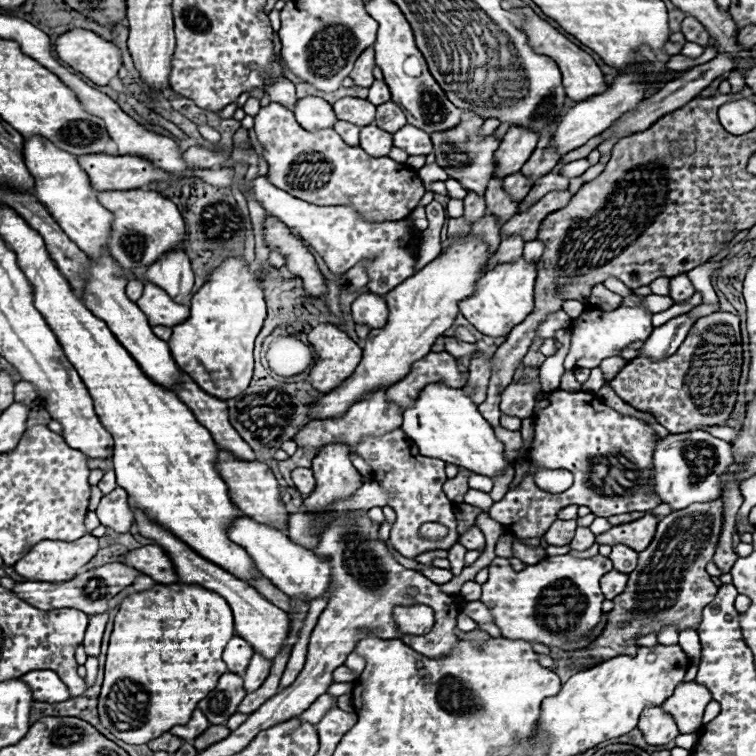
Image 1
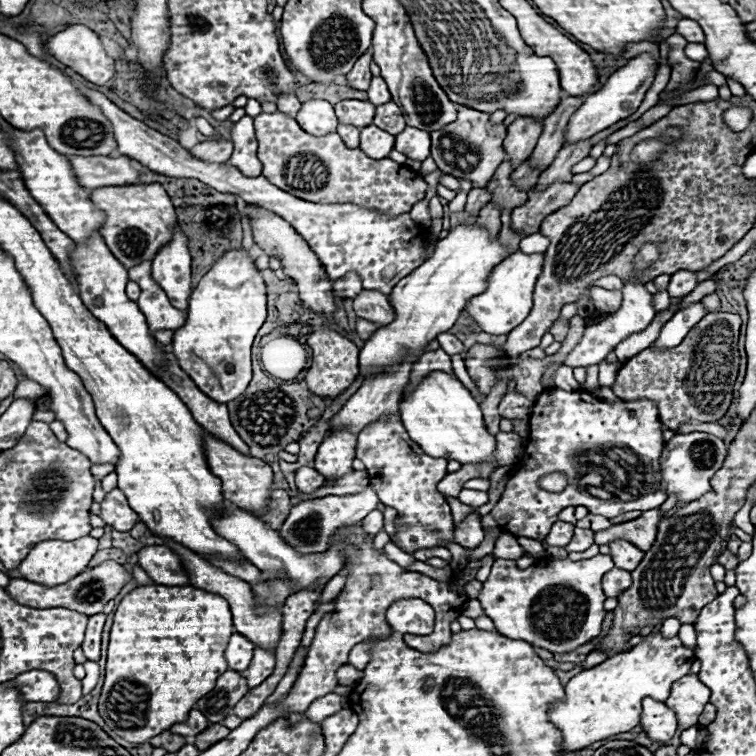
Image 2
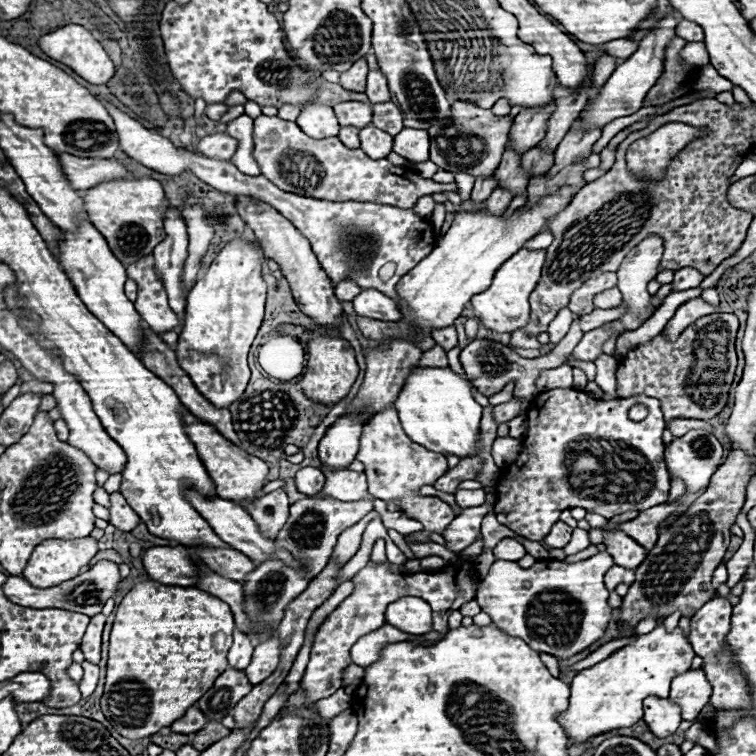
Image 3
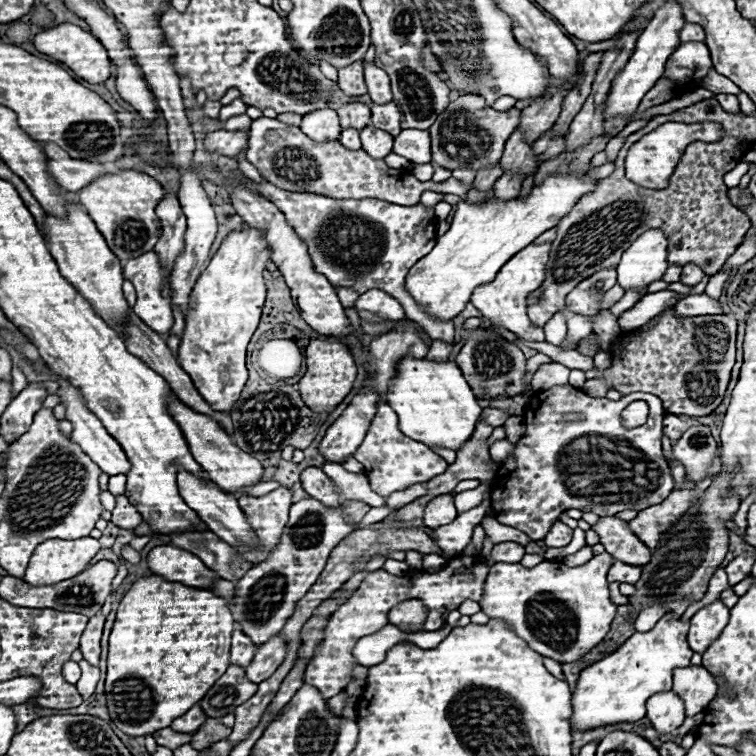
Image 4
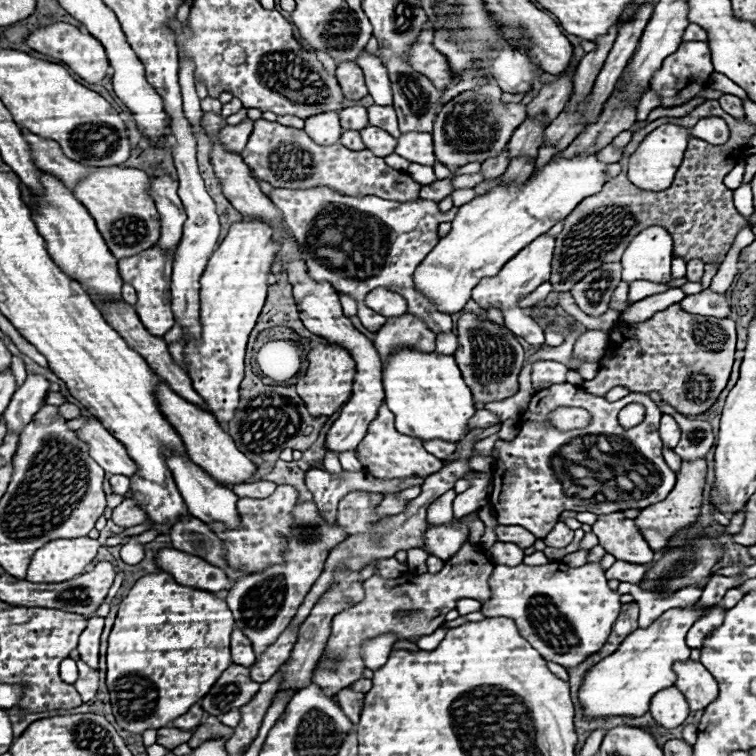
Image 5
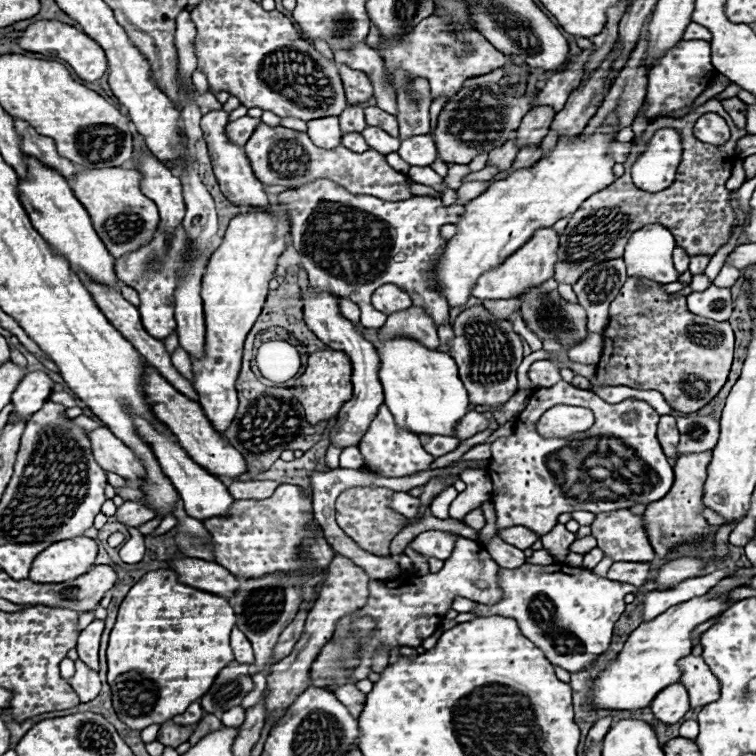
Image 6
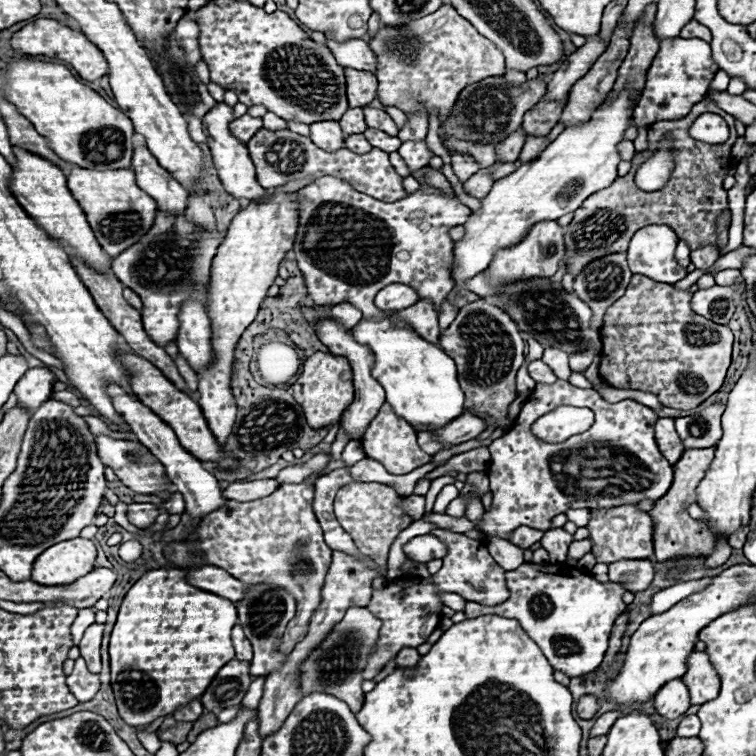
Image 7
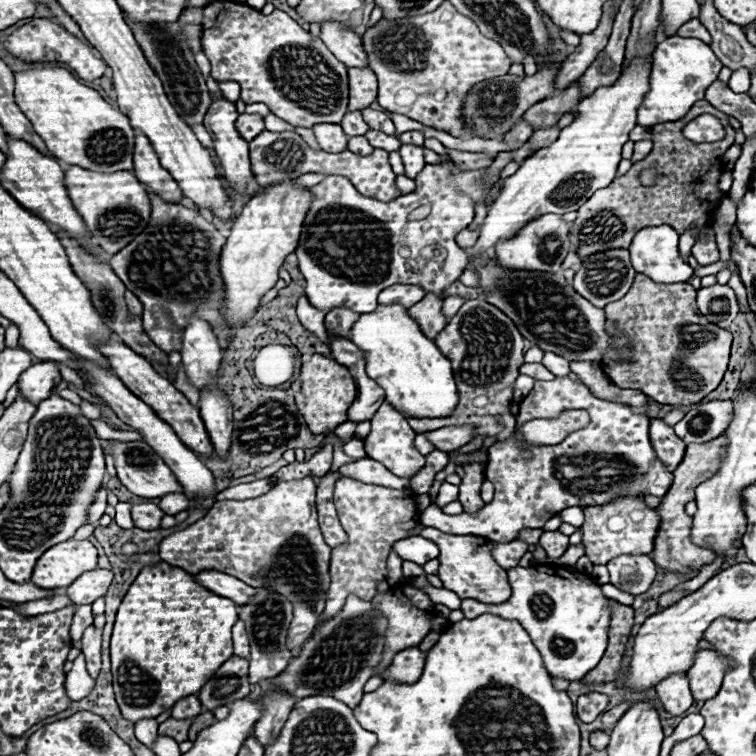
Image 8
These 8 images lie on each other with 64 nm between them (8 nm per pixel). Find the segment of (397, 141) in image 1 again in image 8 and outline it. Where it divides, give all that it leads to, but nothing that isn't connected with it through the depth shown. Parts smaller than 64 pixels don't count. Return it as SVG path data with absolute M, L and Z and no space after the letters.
M402 144L402 148L398 150L402 160L404 160L404 166L406 166L406 176L408 178L414 178L424 166L424 148L422 146L414 146L414 144Z

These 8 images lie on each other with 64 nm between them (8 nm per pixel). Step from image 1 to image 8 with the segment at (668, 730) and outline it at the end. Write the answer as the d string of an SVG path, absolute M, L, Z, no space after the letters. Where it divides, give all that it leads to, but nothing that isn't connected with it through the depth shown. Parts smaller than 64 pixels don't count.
M674 674L674 678L666 678L664 682L660 682L660 686L656 686L656 694L662 708L672 716L680 716L694 702L686 674Z

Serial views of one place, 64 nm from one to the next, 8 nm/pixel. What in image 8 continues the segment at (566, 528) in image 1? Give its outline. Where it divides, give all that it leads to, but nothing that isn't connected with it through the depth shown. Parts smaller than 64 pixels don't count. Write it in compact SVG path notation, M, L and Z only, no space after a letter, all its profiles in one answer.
M544 532L542 536L540 536L540 542L538 542L544 550L546 550L546 554L548 554L548 558L552 560L552 562L556 562L564 552L566 552L566 548L570 546L570 542L568 542L568 536L566 534L562 534L562 532Z

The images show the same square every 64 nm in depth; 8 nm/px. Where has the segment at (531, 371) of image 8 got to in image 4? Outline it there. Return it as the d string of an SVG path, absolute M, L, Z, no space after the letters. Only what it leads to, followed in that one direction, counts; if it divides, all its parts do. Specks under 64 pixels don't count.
M558 362L552 364L542 364L534 378L532 378L532 390L540 392L540 390L548 390L552 386L566 386L568 384L568 376L570 376L570 368L562 366Z

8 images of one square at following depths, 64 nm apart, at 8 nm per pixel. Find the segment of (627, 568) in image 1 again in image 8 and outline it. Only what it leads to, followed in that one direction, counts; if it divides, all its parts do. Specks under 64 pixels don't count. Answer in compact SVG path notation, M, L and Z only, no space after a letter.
M642 496L638 498L620 498L604 506L588 506L584 508L586 522L582 524L584 532L584 546L586 546L586 556L594 564L608 564L612 558L630 554L652 554L654 550L654 536L658 530L658 514L656 510L646 508Z

